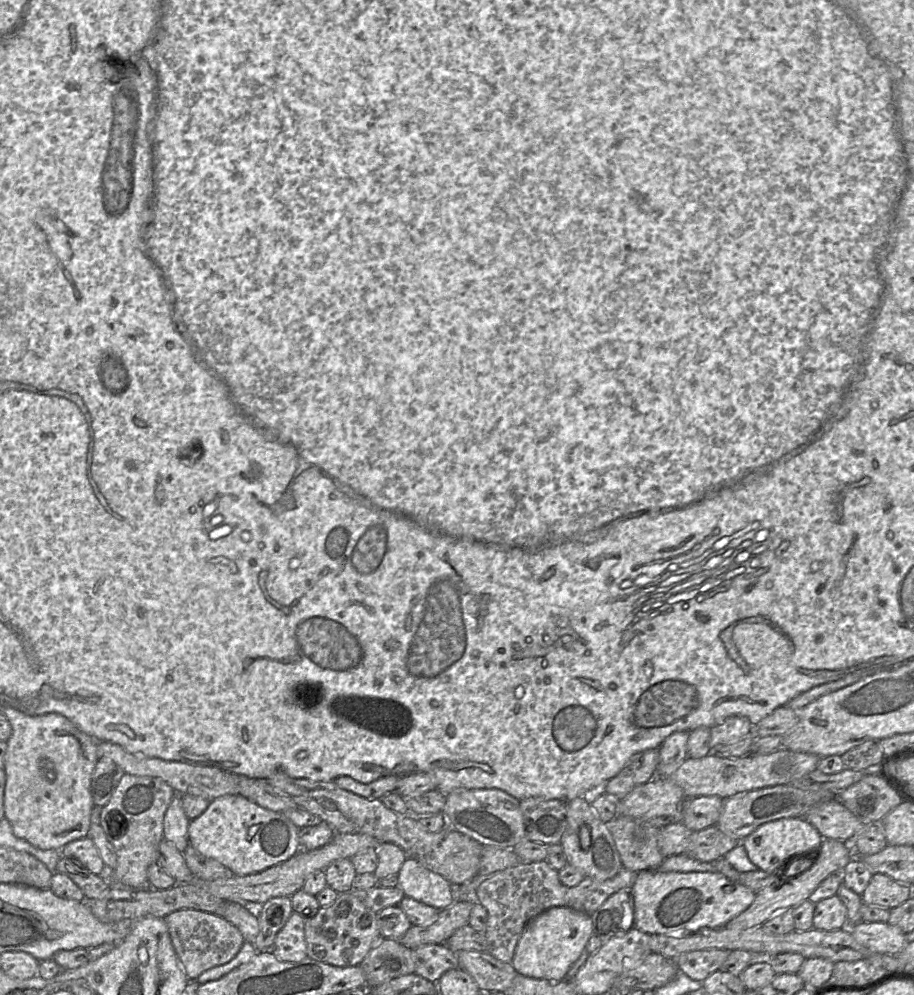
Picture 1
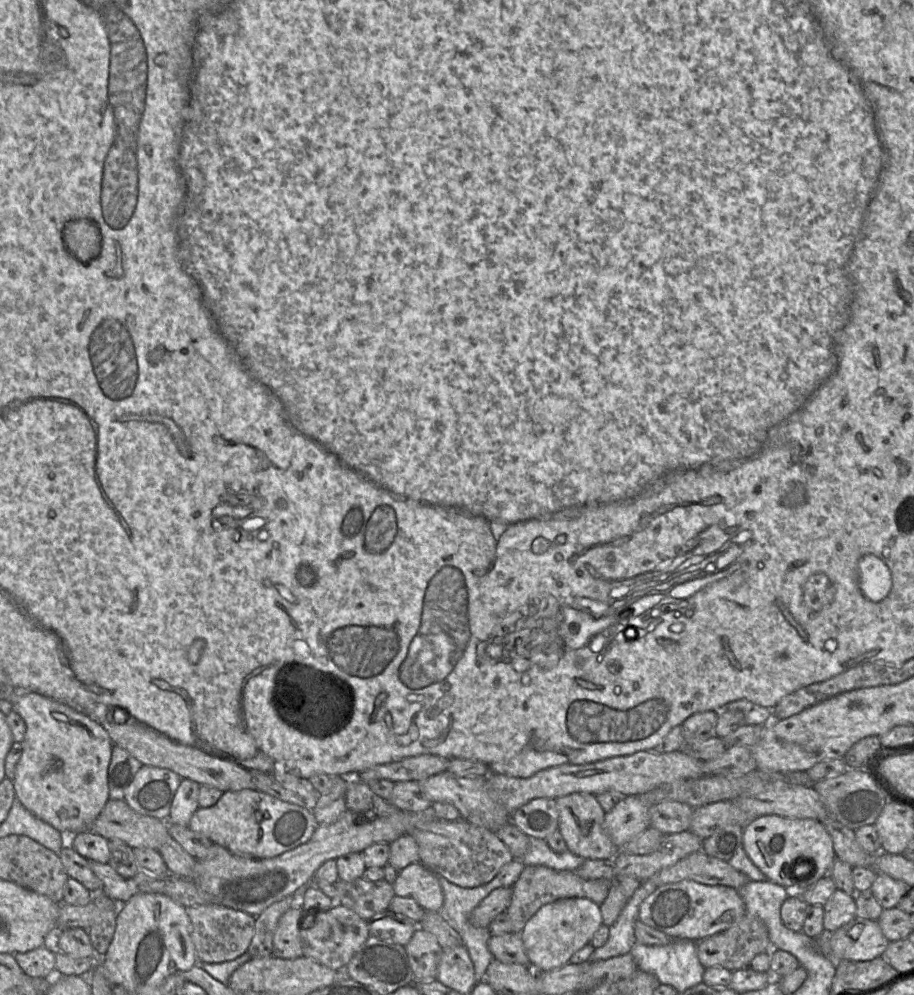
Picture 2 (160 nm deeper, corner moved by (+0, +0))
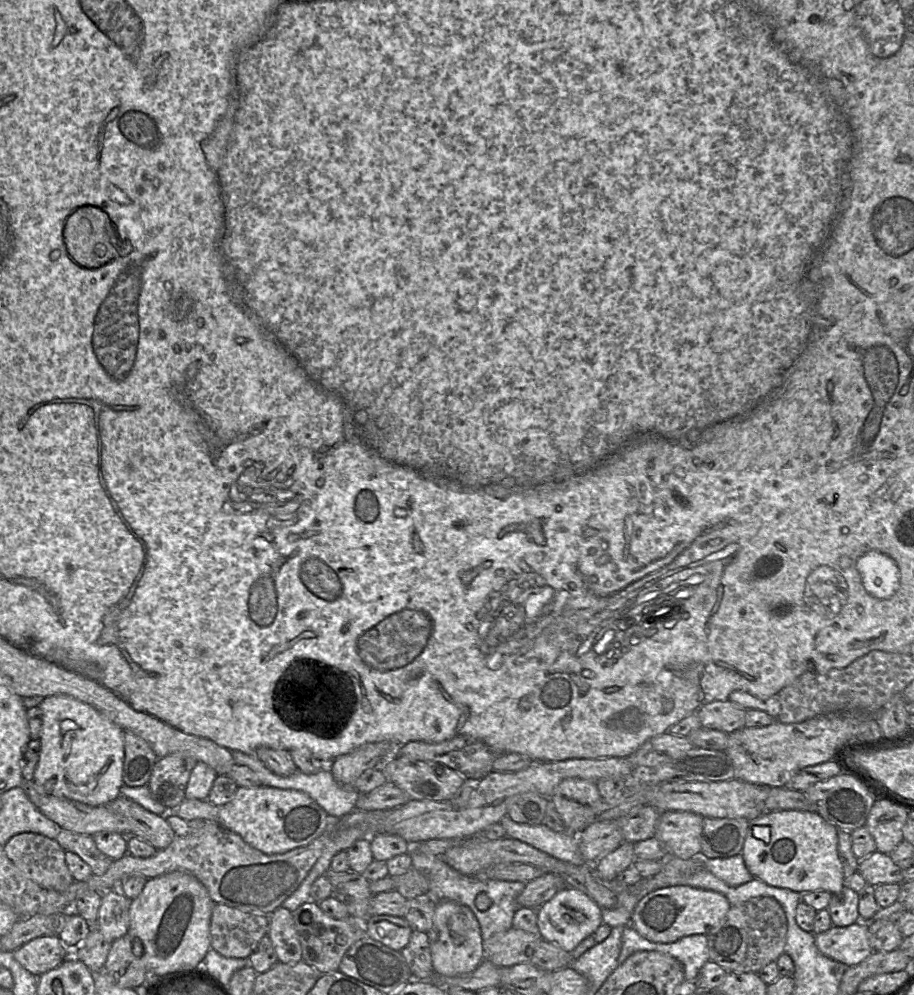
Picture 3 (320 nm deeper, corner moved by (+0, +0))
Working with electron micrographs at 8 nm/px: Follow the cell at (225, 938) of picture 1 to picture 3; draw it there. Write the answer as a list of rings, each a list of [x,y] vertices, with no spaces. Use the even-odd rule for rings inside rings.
[[[216,904],[210,920],[210,946],[225,957],[248,958],[267,934],[268,926],[267,915]]]

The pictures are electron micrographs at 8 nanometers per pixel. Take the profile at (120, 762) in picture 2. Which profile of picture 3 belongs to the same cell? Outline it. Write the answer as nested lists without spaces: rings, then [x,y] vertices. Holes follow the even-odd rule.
[[[124,731],[123,785],[147,785],[152,768],[159,759],[149,744],[130,731]]]

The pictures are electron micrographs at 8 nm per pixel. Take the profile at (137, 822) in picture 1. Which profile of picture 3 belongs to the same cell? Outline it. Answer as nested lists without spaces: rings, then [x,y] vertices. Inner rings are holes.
[[[171,754],[158,759],[151,771],[147,786],[152,797],[167,809],[185,799],[185,790],[197,760],[182,754]]]

